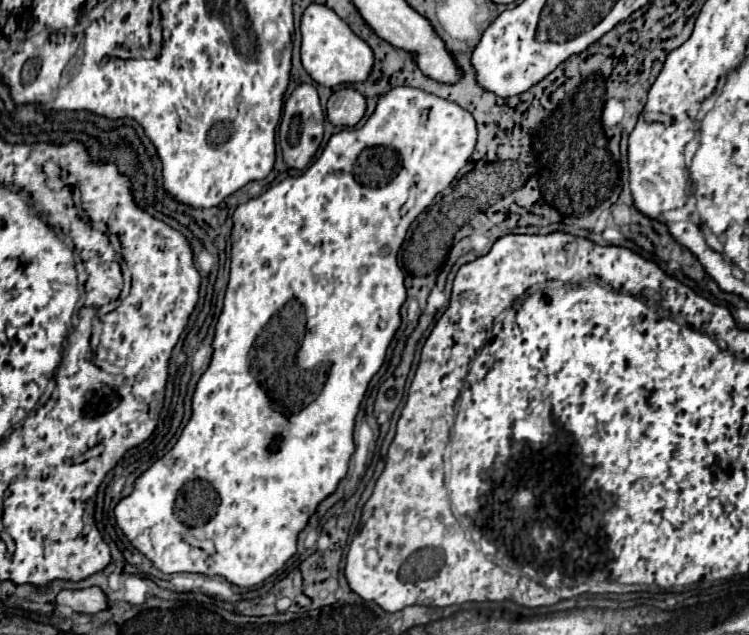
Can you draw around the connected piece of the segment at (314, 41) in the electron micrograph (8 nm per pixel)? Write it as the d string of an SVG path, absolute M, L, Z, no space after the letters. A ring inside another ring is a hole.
M309 5L303 13L301 21L301 61L305 71L311 75L313 81L325 87L335 87L343 83L363 83L369 79L373 65L375 65L375 53L373 49L359 39L349 25L329 7L325 5Z

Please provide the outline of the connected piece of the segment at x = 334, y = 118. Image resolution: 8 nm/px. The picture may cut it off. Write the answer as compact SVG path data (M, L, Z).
M355 89L335 91L327 101L327 119L333 125L355 127L367 111L365 97Z

